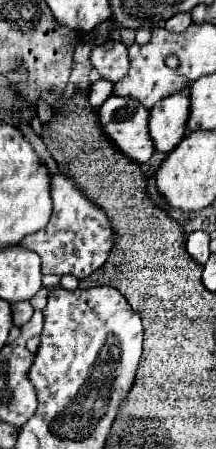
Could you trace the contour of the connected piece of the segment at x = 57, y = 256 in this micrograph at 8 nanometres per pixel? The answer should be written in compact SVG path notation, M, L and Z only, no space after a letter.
M61 169L51 179L51 197L53 197L53 215L49 223L41 231L25 237L21 245L25 249L35 251L41 257L41 271L45 275L53 273L59 277L73 275L77 279L85 279L107 261L113 249L115 233L111 221L107 213L93 201L89 201L81 193L81 189L69 179L69 175Z

